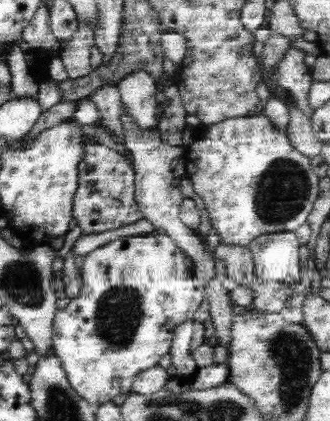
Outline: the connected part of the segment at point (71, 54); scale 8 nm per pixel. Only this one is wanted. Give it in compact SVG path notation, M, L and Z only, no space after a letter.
M79 24L78 30L67 41L60 43L59 54L67 77L85 77L91 72L89 65L93 43L94 35L87 24Z

